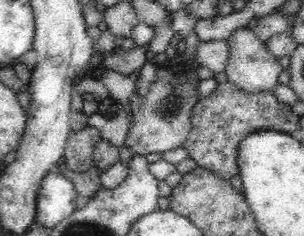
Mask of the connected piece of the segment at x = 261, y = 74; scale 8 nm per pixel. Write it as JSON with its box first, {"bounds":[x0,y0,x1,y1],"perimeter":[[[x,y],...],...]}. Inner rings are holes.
{"bounds":[224,24,283,93],"perimeter":[[[246,24],[237,28],[228,38],[227,43],[228,49],[230,49],[230,58],[226,60],[226,66],[224,66],[227,80],[248,93],[273,90],[278,84],[278,76],[282,74],[283,68],[278,63],[279,58],[270,54],[264,41],[258,38],[255,31],[252,31]]]}

